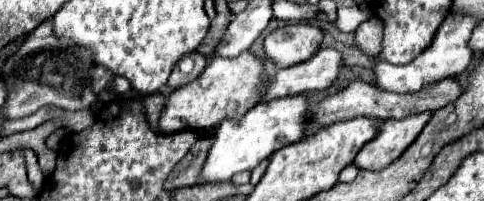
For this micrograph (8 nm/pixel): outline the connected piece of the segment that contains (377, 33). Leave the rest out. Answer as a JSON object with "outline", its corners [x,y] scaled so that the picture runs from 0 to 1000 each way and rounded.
{"outline":[[[769,85],[752,114],[740,124],[740,144],[731,154],[736,184],[736,224],[740,244],[760,274],[764,294],[781,284],[789,264],[789,194],[793,194],[793,114],[785,114],[785,95]]]}

